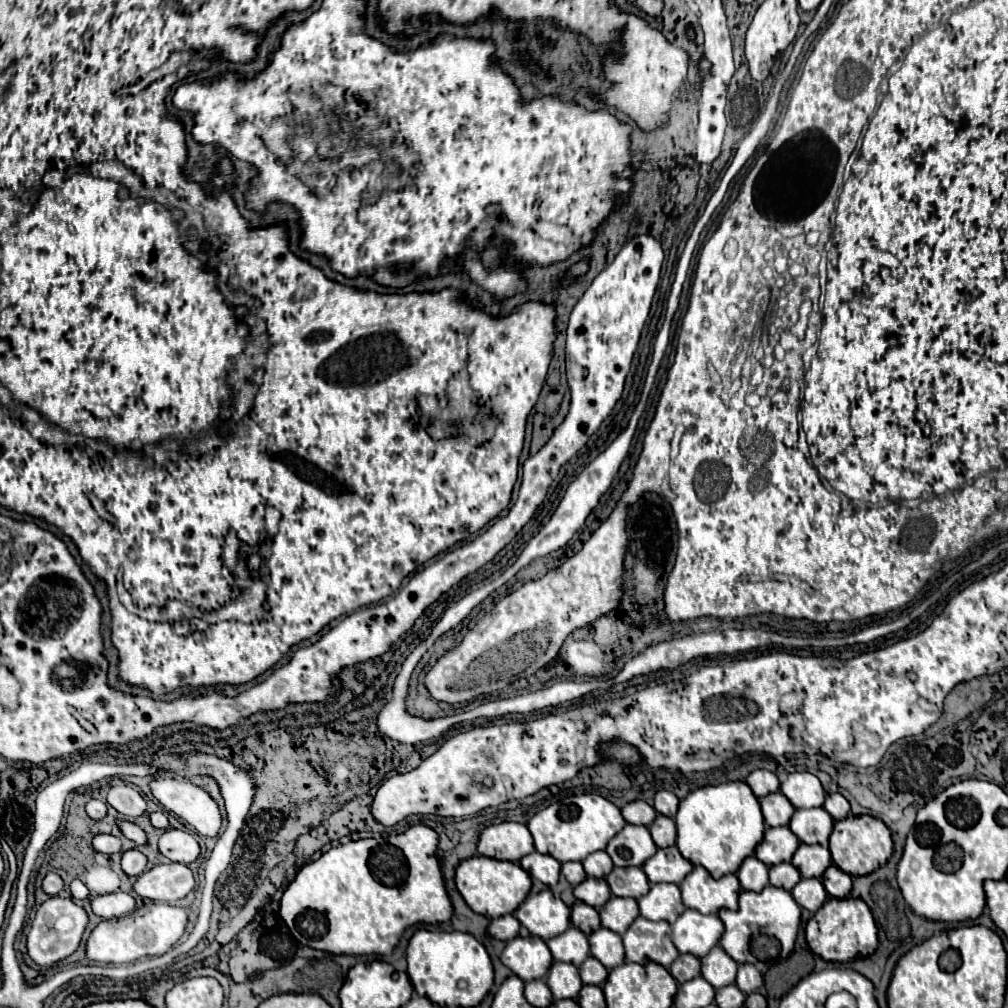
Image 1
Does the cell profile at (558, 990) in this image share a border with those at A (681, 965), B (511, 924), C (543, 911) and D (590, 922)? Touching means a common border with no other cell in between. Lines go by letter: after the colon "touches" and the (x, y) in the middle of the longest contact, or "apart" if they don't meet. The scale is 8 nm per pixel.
A: apart
B: apart
C: apart
D: apart

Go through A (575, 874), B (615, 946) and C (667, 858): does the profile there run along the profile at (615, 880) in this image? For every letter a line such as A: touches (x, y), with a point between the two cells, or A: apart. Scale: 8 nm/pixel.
A: apart
B: apart
C: touches (646, 875)

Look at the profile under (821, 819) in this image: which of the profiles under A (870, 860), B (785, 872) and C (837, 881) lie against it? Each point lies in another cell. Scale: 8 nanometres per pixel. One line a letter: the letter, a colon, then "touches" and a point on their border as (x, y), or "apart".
A: touches (830, 833)
B: apart
C: apart

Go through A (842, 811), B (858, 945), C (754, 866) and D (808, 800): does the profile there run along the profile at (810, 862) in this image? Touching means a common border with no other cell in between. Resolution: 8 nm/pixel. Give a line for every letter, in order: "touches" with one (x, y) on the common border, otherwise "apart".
A: apart
B: apart
C: apart
D: apart

